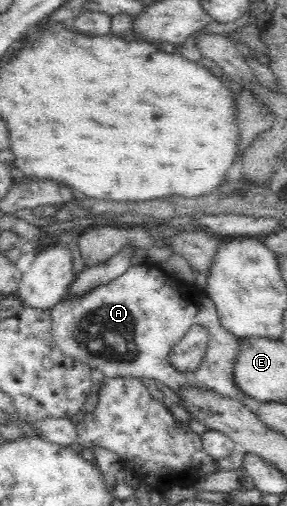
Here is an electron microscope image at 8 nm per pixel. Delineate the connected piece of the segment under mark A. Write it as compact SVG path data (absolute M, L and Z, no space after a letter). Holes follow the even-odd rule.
M152 263L132 265L123 275L112 279L106 285L94 287L92 291L68 298L67 301L54 305L51 310L51 333L59 350L68 357L87 363L92 369L100 369L108 378L143 378L153 379L173 392L178 392L183 386L194 386L202 390L210 390L218 396L234 398L251 409L257 408L254 399L243 394L234 382L234 361L238 357L240 340L232 333L222 328L218 311L212 299L204 290L182 281L175 274L162 271L161 266ZM198 325L208 331L209 341L199 371L180 373L169 362L168 355L177 341L180 341L190 327Z

